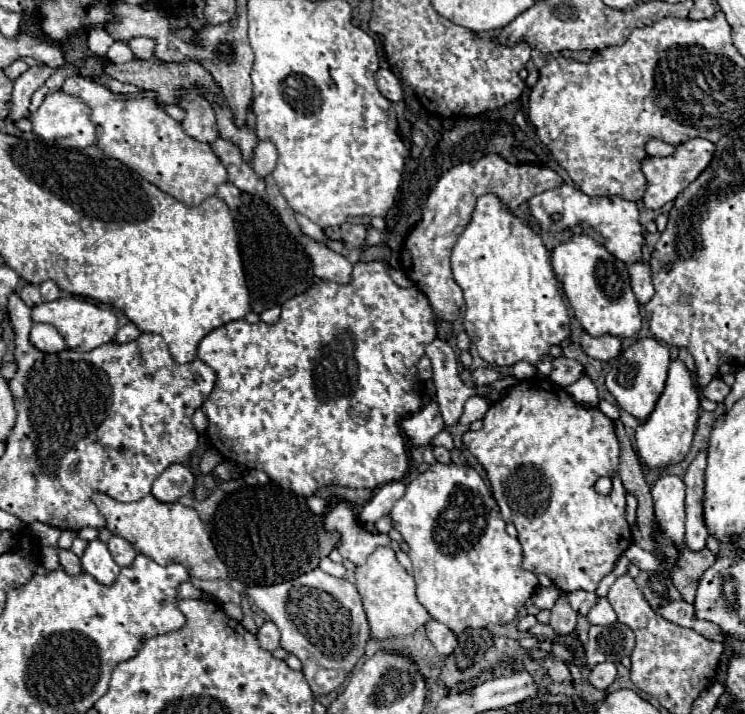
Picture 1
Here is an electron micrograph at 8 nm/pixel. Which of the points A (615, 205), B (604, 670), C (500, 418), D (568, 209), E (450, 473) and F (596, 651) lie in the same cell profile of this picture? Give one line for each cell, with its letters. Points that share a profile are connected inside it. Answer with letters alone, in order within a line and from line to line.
A D
B
C
E
F

